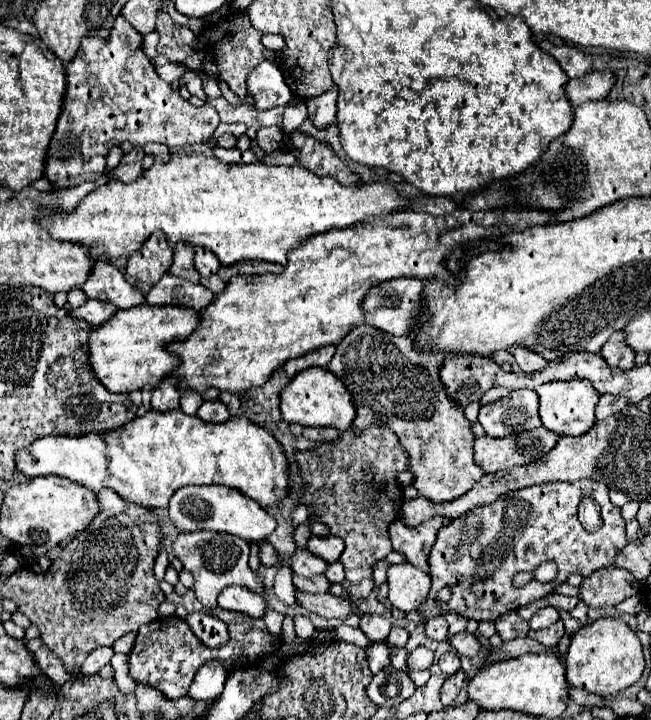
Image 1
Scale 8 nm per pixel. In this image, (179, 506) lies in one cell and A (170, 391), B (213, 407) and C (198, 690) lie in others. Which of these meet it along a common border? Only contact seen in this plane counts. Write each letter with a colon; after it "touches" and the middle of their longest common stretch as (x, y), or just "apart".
A: apart
B: apart
C: apart

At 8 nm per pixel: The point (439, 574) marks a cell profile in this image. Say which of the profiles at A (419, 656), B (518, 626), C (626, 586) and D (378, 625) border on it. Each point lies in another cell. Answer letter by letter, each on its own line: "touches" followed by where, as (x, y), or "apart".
A: apart
B: touches (505, 613)
C: touches (597, 570)
D: apart

